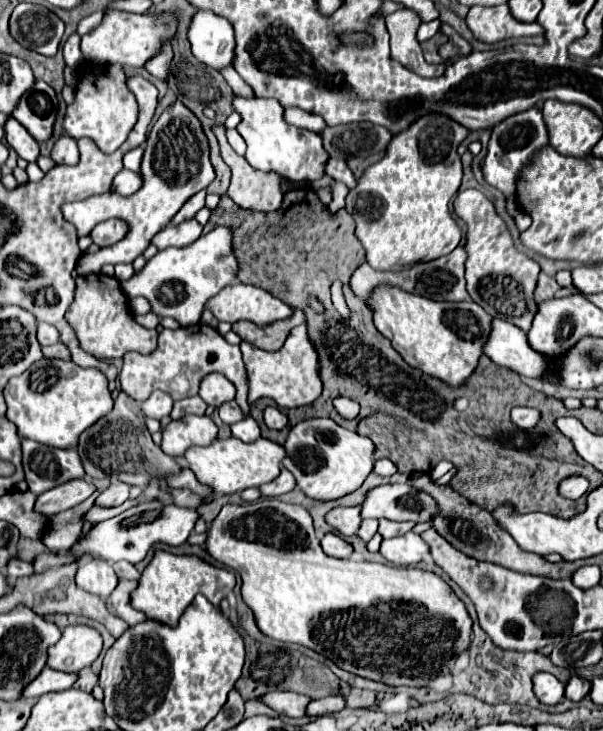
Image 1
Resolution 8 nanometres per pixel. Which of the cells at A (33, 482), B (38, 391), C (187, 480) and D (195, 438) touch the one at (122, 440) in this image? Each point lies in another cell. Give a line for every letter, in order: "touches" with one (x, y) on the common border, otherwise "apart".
A: touches (81, 462)
B: touches (94, 422)
C: touches (182, 487)
D: touches (165, 453)

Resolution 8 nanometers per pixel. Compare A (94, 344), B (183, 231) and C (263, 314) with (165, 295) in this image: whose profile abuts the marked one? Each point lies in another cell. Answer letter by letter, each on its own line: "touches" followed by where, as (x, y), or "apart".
A: touches (124, 291)
B: touches (182, 246)
C: touches (218, 292)

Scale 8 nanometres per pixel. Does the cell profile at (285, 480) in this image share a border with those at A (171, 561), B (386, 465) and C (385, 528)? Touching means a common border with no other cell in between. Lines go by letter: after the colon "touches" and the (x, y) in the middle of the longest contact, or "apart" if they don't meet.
A: apart
B: apart
C: apart

